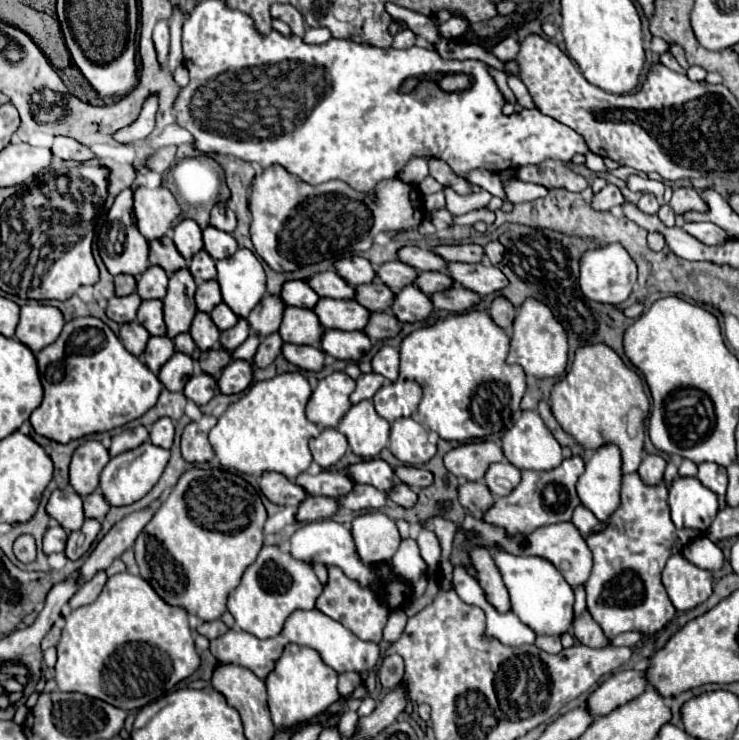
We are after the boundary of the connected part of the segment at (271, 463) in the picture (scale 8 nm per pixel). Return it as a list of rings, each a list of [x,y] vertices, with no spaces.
[[[286,372],[264,382],[254,382],[238,402],[228,406],[218,418],[218,424],[210,430],[210,444],[220,464],[252,476],[278,472],[294,482],[312,462],[308,450],[310,438],[320,434],[320,428],[304,414],[310,394],[312,388],[308,380],[298,372]]]

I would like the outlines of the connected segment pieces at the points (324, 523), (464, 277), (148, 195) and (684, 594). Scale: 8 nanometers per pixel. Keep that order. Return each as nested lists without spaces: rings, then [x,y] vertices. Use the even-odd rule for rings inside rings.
[[[318,520],[318,522],[306,522],[302,528],[298,528],[292,538],[290,538],[290,554],[292,558],[306,562],[306,564],[324,564],[328,566],[336,566],[340,568],[348,578],[352,578],[354,582],[358,582],[364,588],[370,588],[374,592],[382,592],[384,586],[380,584],[380,580],[376,578],[376,570],[374,566],[368,566],[360,560],[360,556],[356,554],[356,546],[352,540],[352,534],[348,528],[344,528],[342,524],[334,522],[334,520]]]
[[[450,262],[448,274],[456,282],[464,284],[466,288],[474,290],[480,296],[492,294],[508,286],[508,278],[504,278],[502,270],[498,266],[484,266],[484,264],[462,264],[462,262]]]
[[[136,188],[134,212],[146,240],[160,240],[180,216],[180,206],[168,188]]]
[[[682,554],[668,558],[662,570],[662,584],[676,610],[690,610],[712,594],[712,574],[690,564]]]

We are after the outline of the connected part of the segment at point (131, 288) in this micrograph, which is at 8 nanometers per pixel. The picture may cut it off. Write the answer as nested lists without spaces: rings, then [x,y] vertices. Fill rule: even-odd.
[[[118,274],[114,278],[114,282],[116,282],[116,296],[128,296],[128,294],[136,292],[136,280],[134,280],[134,276]]]

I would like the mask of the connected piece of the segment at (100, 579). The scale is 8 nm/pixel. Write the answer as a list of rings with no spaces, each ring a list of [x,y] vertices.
[[[104,570],[98,572],[90,582],[82,584],[82,586],[76,590],[76,594],[70,598],[70,606],[72,606],[72,608],[80,608],[80,606],[86,606],[86,604],[92,604],[92,602],[98,598],[98,594],[102,592],[106,580],[108,580],[106,572],[104,572]]]

